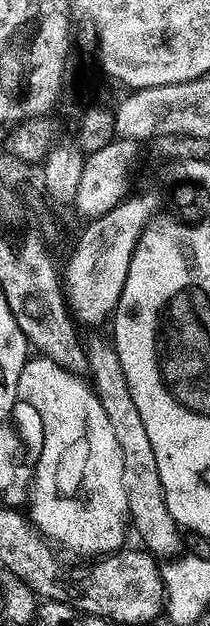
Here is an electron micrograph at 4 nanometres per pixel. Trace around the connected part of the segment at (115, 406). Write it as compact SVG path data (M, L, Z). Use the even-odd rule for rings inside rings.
M108 339L92 341L87 342L86 352L90 383L102 403L102 411L106 411L106 419L110 419L110 427L114 427L118 447L122 447L122 481L126 486L128 516L134 526L134 533L140 536L139 544L147 552L160 559L175 558L181 552L179 549L182 549L182 530L166 507L158 462L154 460L154 447L150 447L150 438L146 435L142 418L138 416L138 407L134 407L130 387L126 387L126 375L116 354L116 346Z

